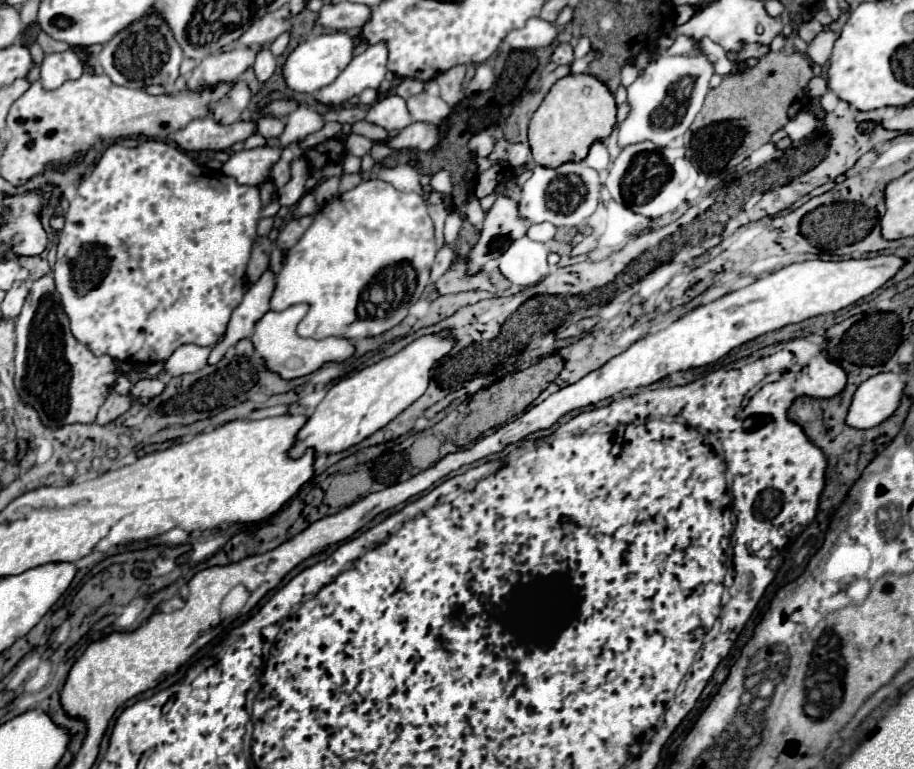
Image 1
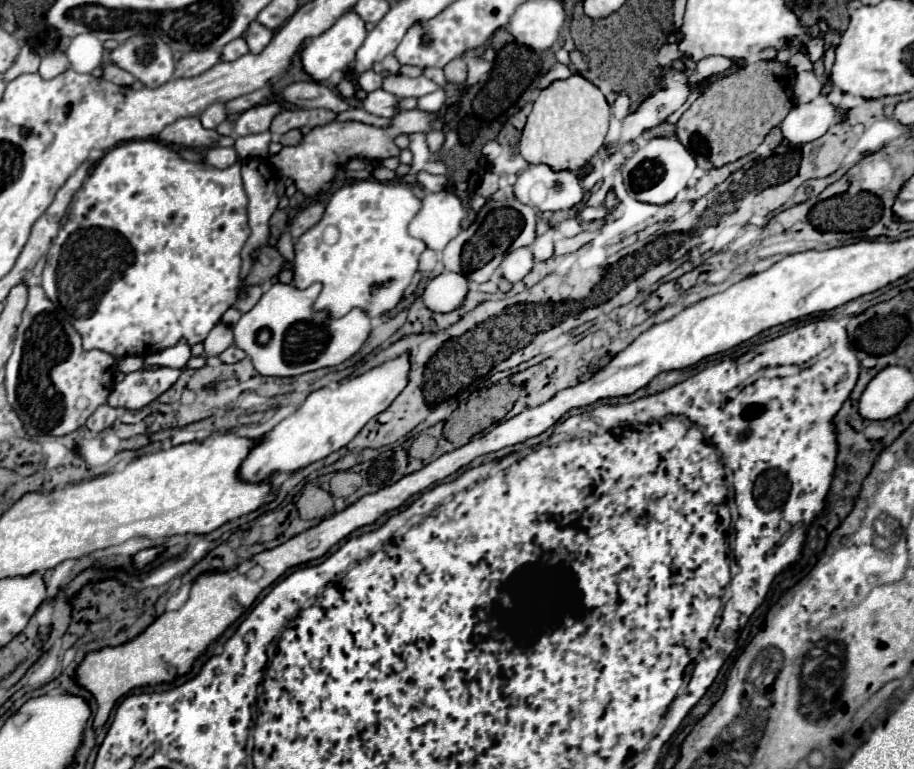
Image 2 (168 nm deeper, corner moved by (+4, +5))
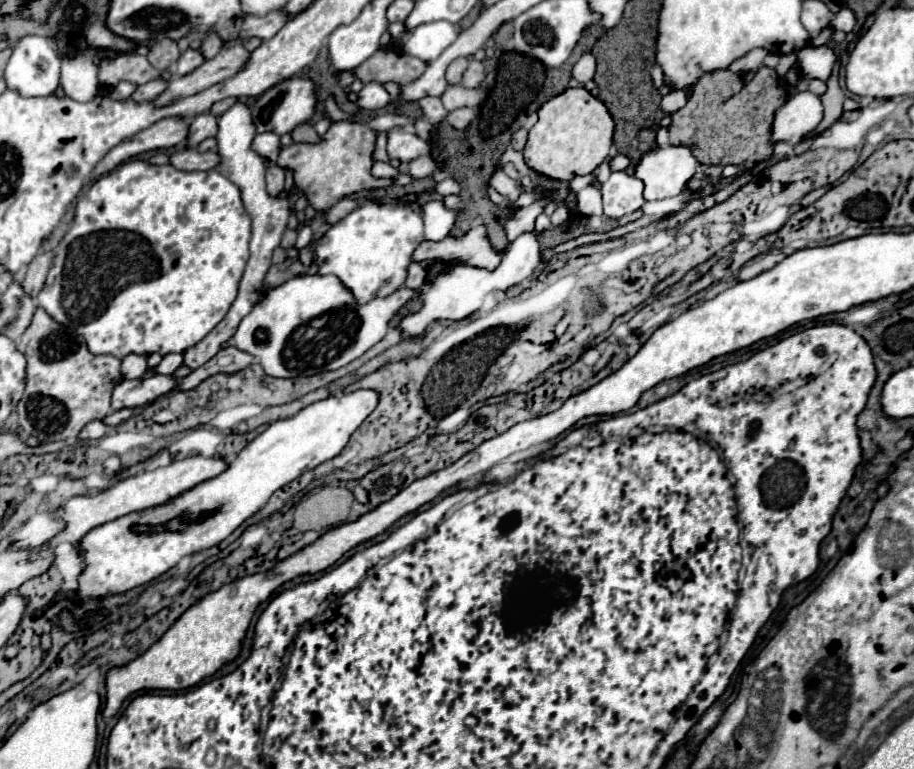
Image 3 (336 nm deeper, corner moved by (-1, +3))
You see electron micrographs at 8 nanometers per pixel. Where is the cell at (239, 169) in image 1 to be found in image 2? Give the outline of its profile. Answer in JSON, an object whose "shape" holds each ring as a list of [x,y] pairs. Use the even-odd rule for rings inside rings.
{"shape":[[[214,146],[206,152],[204,158],[206,164],[214,166],[214,168],[230,168],[230,164],[238,162],[238,154],[234,148],[222,148],[222,146]]]}

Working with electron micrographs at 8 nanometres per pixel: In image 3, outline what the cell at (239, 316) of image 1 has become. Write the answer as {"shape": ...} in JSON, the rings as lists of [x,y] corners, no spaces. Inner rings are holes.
{"shape":[[[151,376],[151,378],[137,378],[137,380],[121,380],[111,398],[111,408],[121,410],[121,408],[143,408],[157,398],[169,394],[175,388],[177,380],[173,376]]]}

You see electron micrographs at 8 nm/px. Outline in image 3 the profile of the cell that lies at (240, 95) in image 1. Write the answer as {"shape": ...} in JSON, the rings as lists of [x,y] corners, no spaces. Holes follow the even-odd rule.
{"shape":[[[199,114],[189,122],[187,148],[197,148],[205,138],[213,138],[217,134],[217,118],[211,114]]]}

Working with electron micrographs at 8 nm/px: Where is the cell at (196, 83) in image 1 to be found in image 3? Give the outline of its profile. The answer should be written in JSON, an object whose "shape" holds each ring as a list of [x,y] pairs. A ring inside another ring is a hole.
{"shape":[[[189,48],[189,50],[185,50],[185,52],[179,56],[179,60],[177,60],[177,74],[179,74],[179,76],[185,76],[185,74],[193,72],[197,66],[201,66],[203,62],[205,62],[205,58],[201,56],[201,52]]]}

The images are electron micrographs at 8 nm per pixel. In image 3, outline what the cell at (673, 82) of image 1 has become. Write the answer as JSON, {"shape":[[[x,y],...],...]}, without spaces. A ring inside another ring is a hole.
{"shape":[[[751,50],[743,58],[735,60],[729,66],[729,70],[733,70],[733,72],[755,72],[763,64],[763,58],[765,56],[767,56],[767,50]]]}

